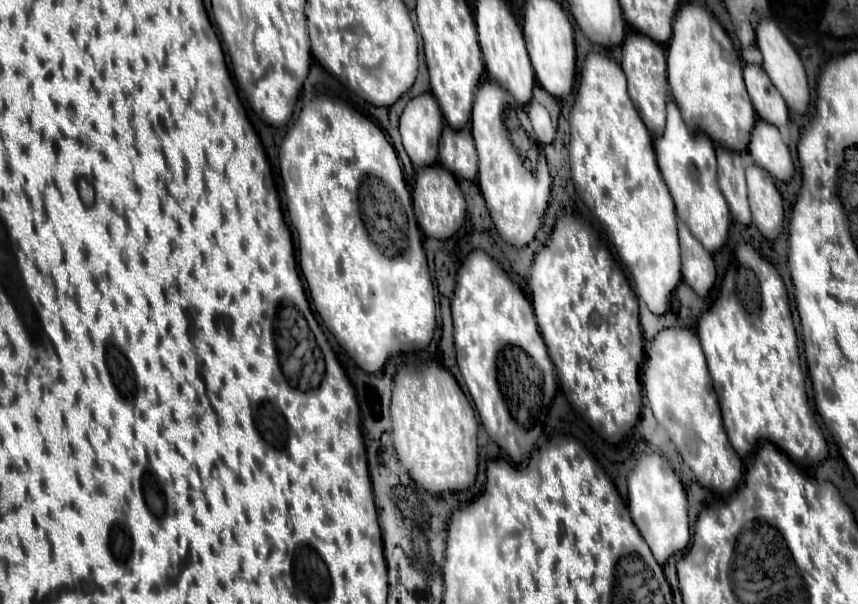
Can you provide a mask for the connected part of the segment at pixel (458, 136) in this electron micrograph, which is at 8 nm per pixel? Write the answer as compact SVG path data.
M445 126L439 142L439 158L439 162L455 176L475 180L477 148L473 146L471 130L449 130L449 126Z

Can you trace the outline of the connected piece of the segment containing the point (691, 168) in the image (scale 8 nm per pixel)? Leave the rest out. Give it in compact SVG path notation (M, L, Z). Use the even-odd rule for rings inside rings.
M673 96L667 100L667 126L665 132L655 136L655 154L657 164L663 174L663 180L673 196L677 216L689 226L693 236L705 246L709 252L717 252L727 242L731 214L725 196L715 184L717 160L715 160L715 144L705 132L691 132L681 118L681 110Z

